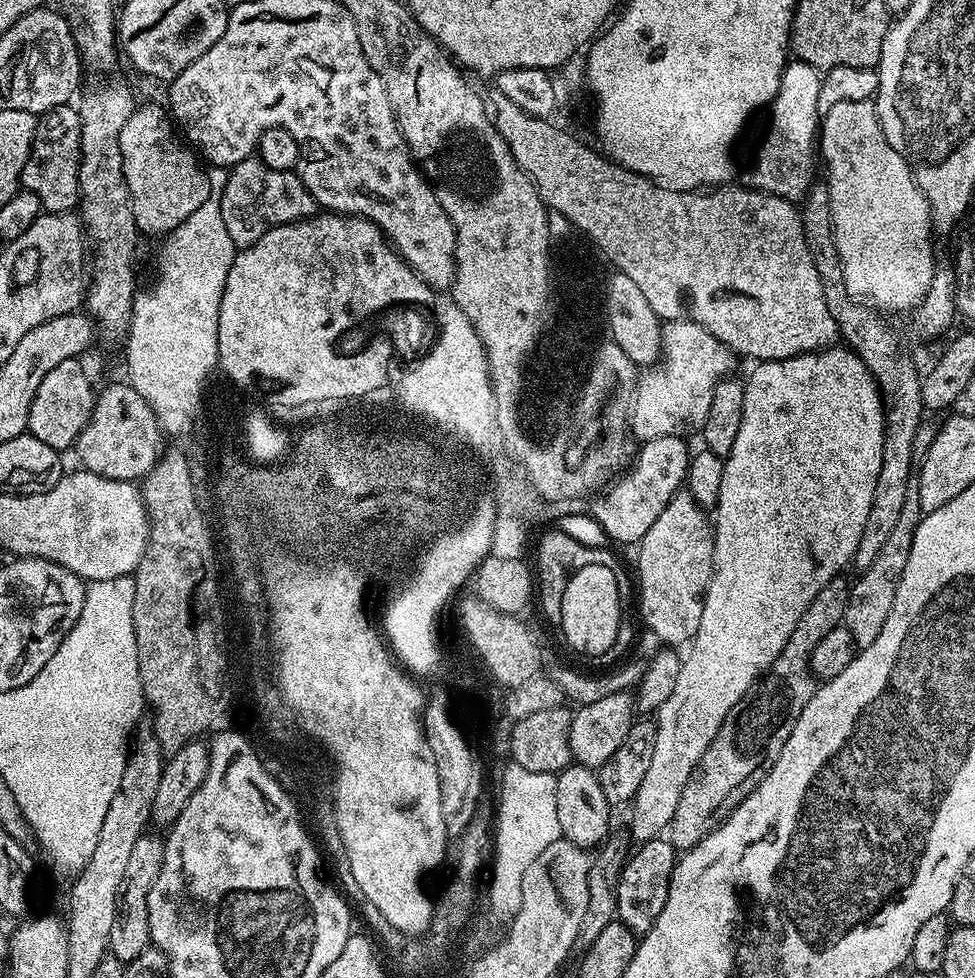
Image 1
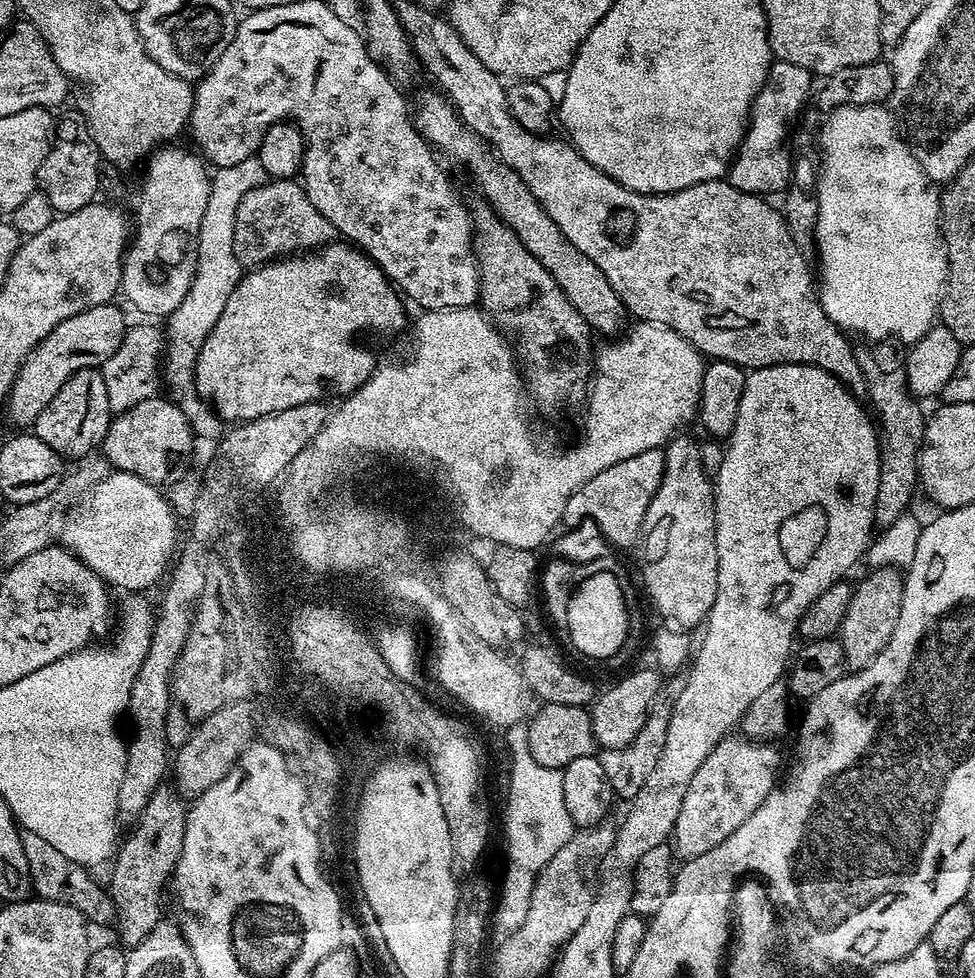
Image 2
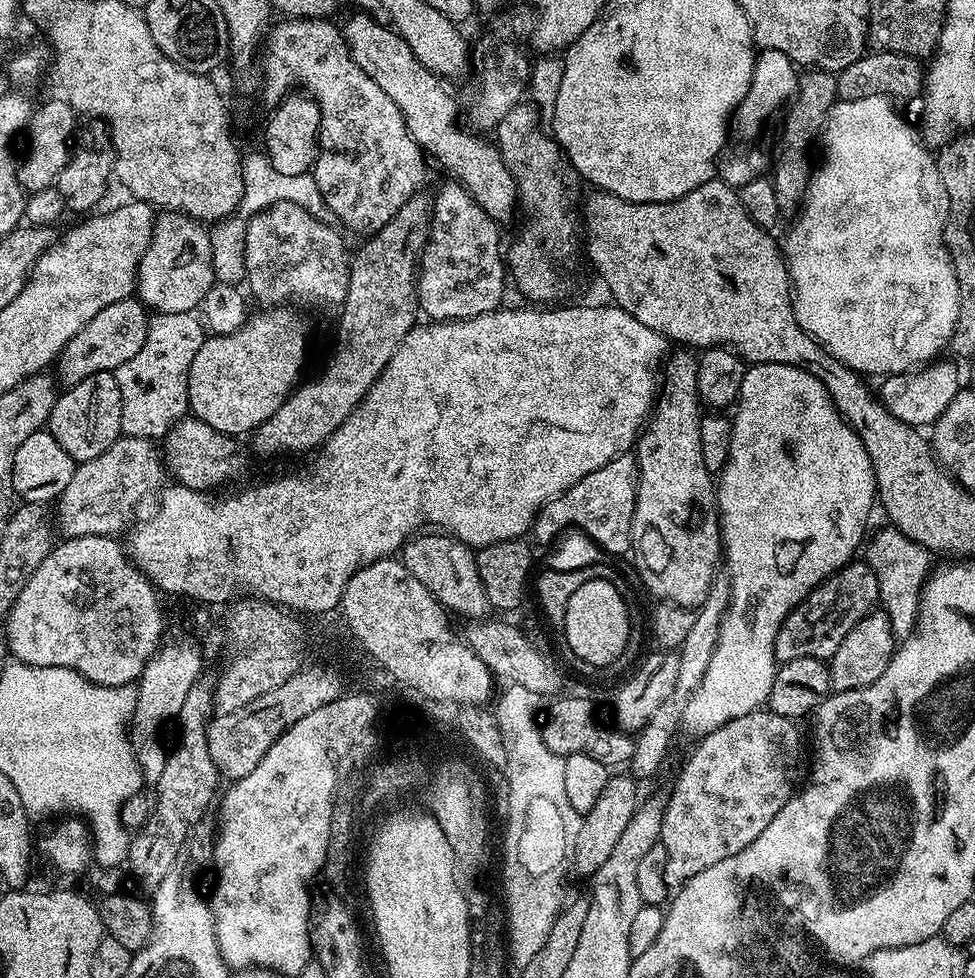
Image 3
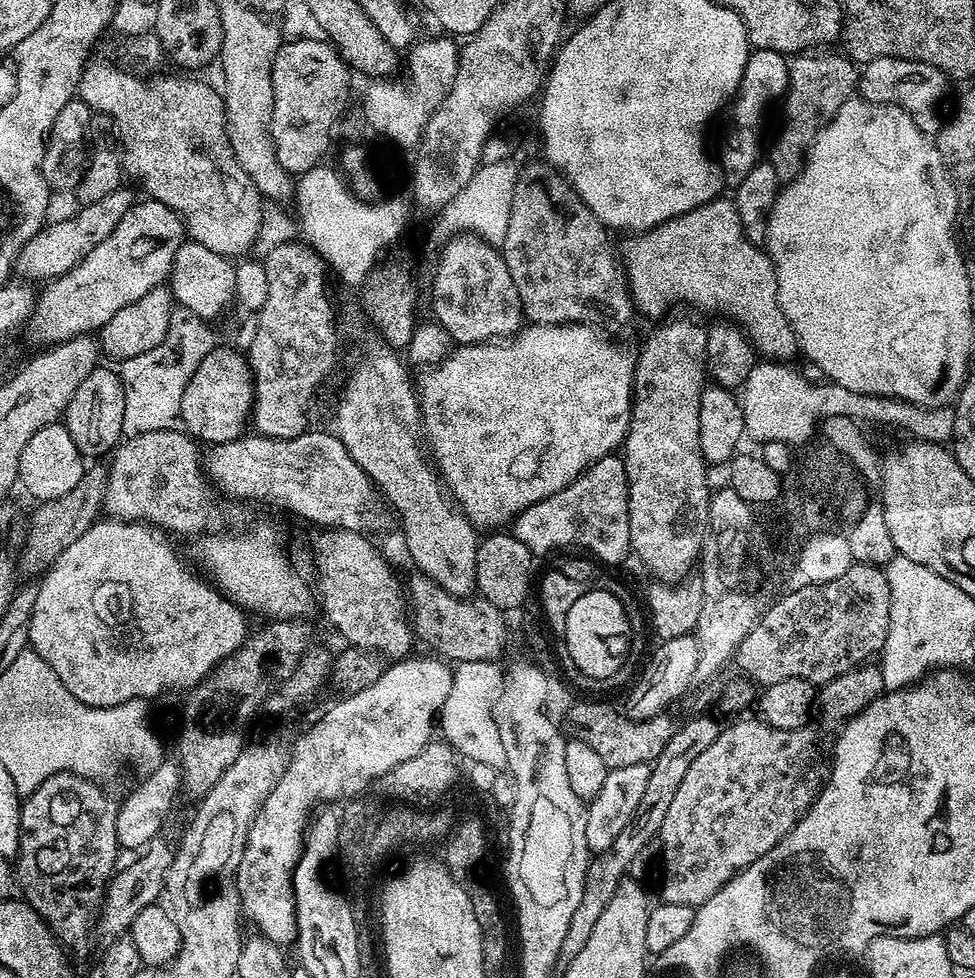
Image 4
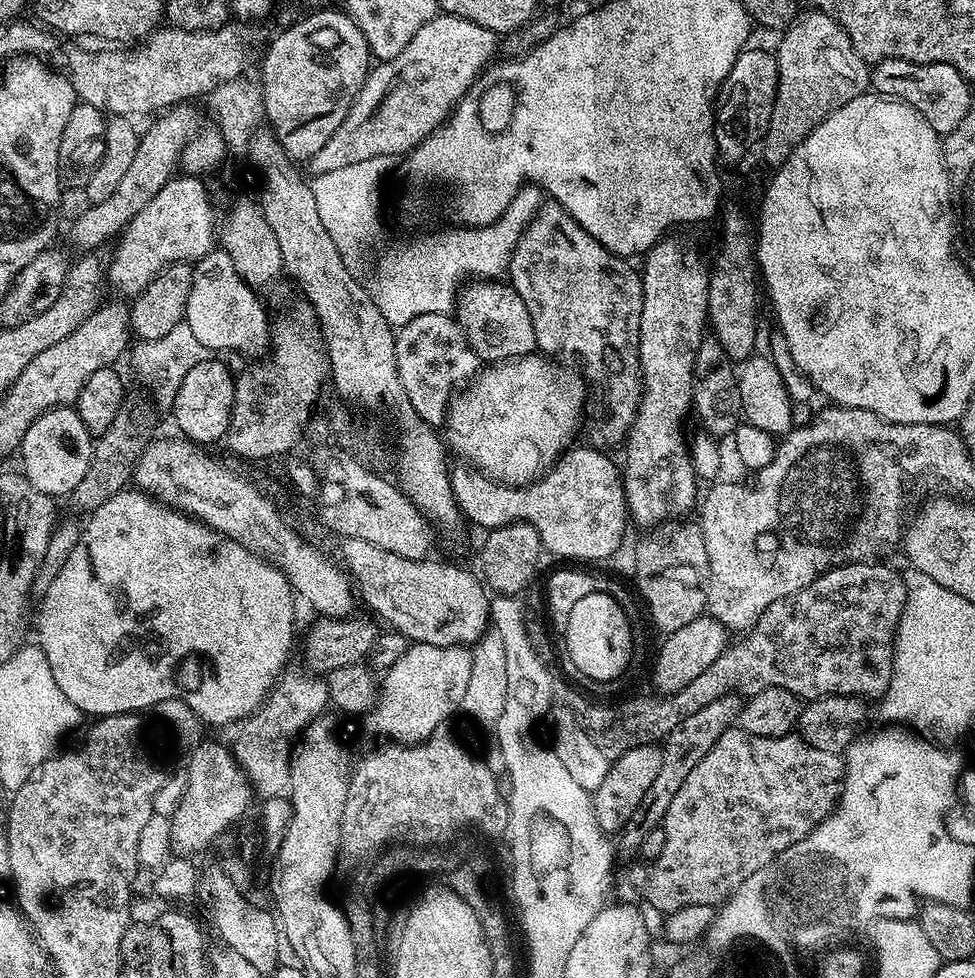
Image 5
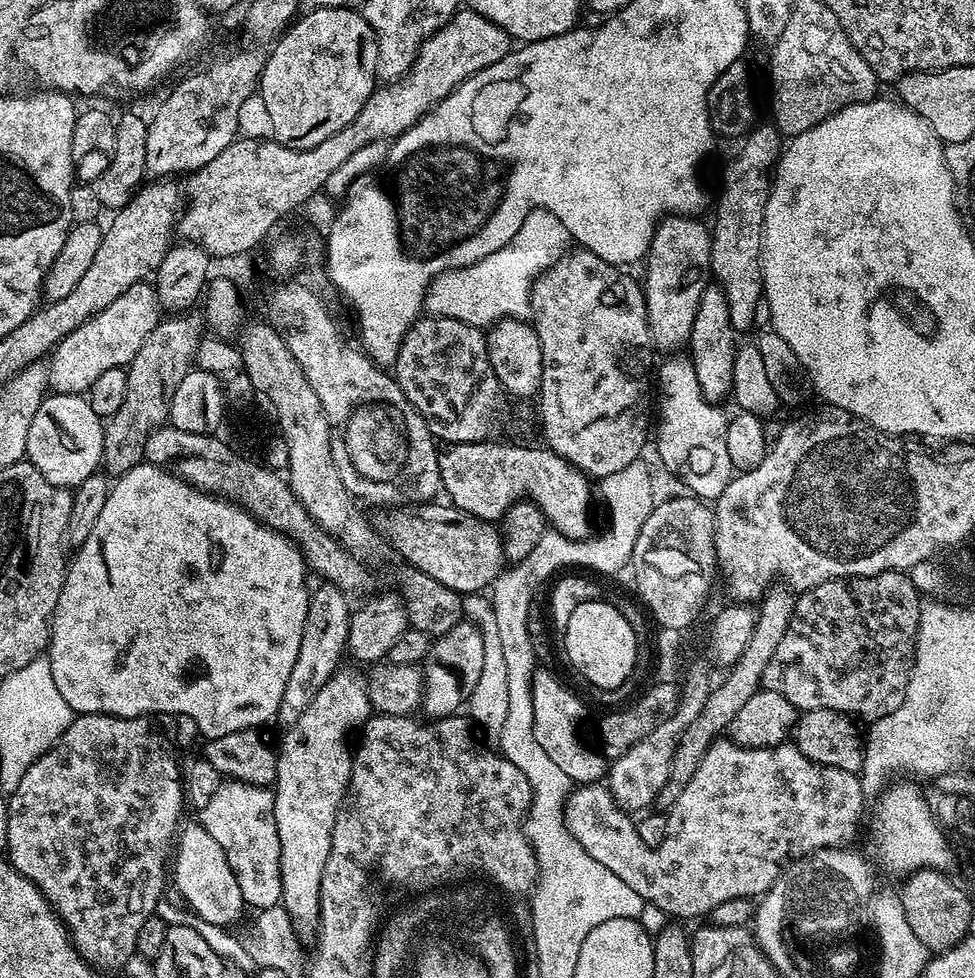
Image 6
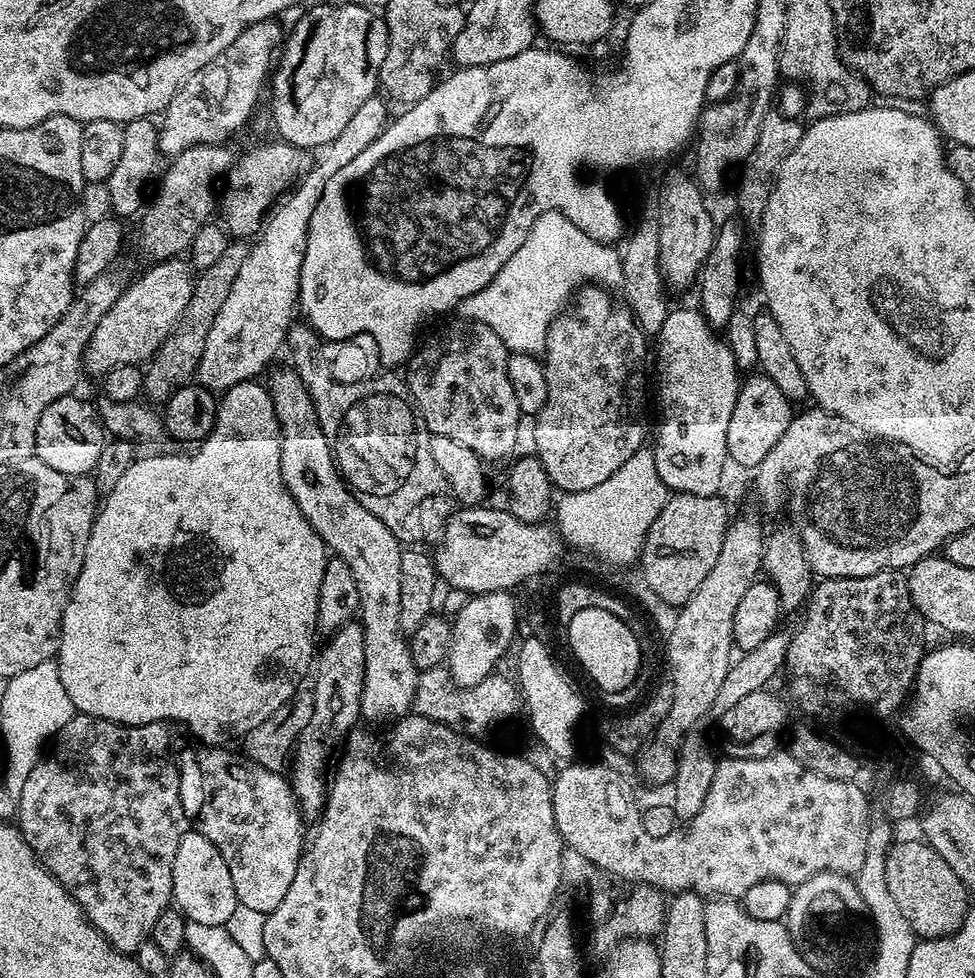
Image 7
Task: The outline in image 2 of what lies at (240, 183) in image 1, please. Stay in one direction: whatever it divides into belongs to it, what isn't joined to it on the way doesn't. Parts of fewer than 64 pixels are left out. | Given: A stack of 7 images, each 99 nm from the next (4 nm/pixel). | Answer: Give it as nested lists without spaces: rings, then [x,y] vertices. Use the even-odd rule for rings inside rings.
[[[271,179],[248,191],[239,203],[234,222],[234,256],[242,268],[259,267],[277,256],[323,247],[335,236],[333,224],[318,213],[301,183]]]

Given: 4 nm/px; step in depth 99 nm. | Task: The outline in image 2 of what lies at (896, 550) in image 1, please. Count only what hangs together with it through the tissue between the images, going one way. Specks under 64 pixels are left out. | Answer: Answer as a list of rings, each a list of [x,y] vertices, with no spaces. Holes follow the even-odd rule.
[[[899,567],[873,568],[852,589],[850,606],[840,623],[838,639],[844,651],[844,662],[849,669],[855,670],[870,666],[878,654],[890,642],[894,626],[898,626],[898,614],[902,610],[904,577]]]

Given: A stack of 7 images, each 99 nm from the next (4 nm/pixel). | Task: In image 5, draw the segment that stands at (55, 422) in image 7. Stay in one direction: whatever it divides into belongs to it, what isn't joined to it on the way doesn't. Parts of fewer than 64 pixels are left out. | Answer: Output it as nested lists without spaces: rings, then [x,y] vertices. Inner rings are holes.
[[[61,406],[43,412],[26,430],[18,449],[18,457],[24,463],[23,476],[30,486],[42,490],[42,494],[53,498],[68,498],[75,487],[82,482],[86,466],[92,457],[93,433],[89,432],[86,422],[76,413],[75,407]]]

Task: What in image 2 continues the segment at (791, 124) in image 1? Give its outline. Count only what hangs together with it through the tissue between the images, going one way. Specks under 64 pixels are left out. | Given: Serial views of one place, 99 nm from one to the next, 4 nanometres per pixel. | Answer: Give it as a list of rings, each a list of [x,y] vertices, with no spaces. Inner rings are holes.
[[[776,60],[770,65],[766,74],[766,82],[762,86],[762,90],[758,90],[758,94],[752,103],[750,119],[744,129],[744,139],[740,141],[740,146],[736,149],[728,165],[726,179],[729,184],[743,192],[751,192],[765,198],[771,197],[771,192],[776,192],[776,194],[783,193],[792,180],[794,171],[792,156],[788,153],[790,132],[788,136],[787,120],[794,119],[803,110],[804,103],[810,100],[810,93],[813,91],[813,88],[813,73],[808,72],[802,66],[794,66],[794,62],[786,62],[785,60]]]

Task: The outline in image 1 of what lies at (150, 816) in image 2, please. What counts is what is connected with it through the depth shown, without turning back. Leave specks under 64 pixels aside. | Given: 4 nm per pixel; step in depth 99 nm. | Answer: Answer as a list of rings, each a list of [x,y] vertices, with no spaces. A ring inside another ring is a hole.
[[[145,834],[138,838],[134,850],[130,854],[130,862],[126,866],[124,883],[118,892],[116,905],[116,917],[114,926],[110,926],[110,942],[108,951],[117,956],[119,960],[131,962],[138,958],[150,947],[150,920],[148,918],[148,891],[158,876],[158,870],[162,866],[164,857],[164,840],[161,837]]]

